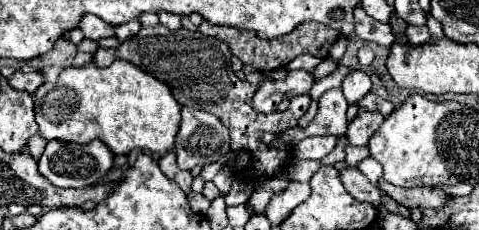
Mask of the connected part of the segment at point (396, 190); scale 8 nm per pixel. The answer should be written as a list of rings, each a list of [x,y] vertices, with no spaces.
[[[383,180],[381,190],[391,196],[395,202],[403,204],[405,208],[431,208],[431,210],[441,210],[443,206],[447,206],[447,202],[453,198],[449,194],[445,194],[443,190],[407,190],[407,188],[399,188],[399,186],[391,186],[389,182]]]

